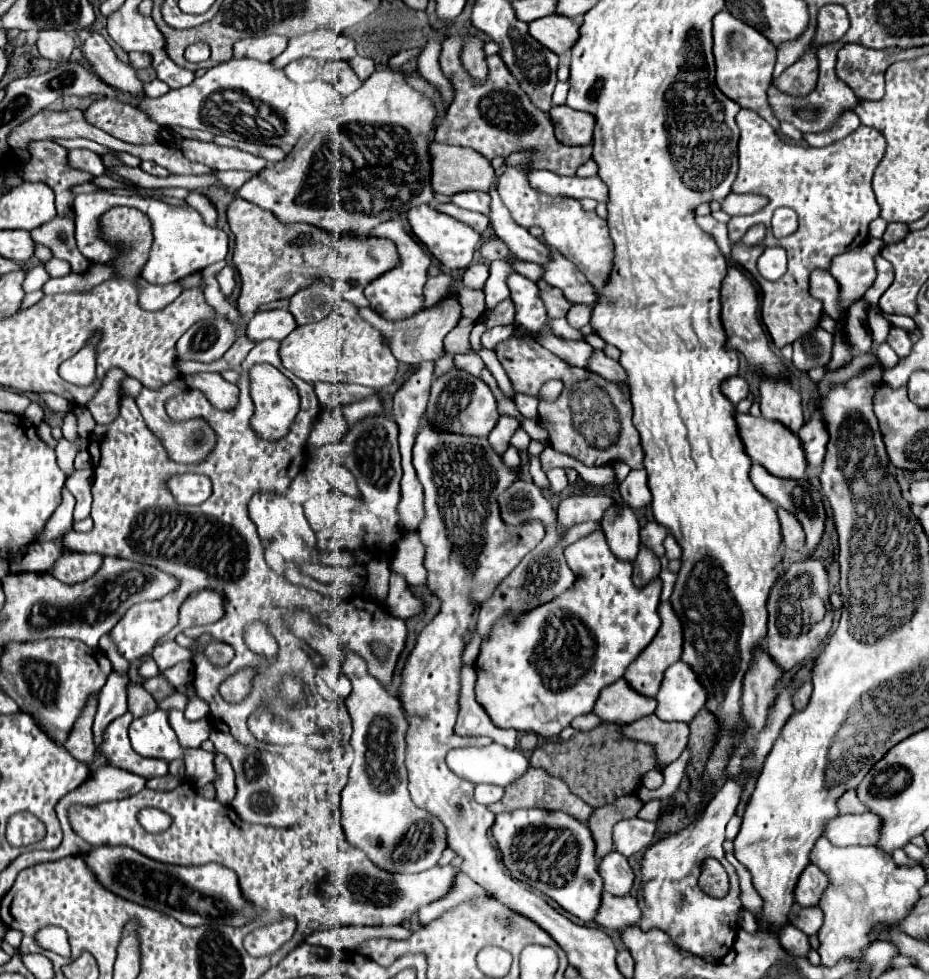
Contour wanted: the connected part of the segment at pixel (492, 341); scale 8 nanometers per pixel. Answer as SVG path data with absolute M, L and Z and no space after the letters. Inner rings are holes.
M503 325L503 327L491 327L491 329L487 329L485 333L483 333L483 337L481 337L481 345L485 347L485 349L495 349L495 345L497 343L501 343L503 339L509 339L511 335L513 335L513 325Z

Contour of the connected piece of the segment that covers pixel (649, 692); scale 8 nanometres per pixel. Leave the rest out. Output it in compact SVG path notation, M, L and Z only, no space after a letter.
M669 601L659 605L659 615L661 615L661 621L663 621L659 633L647 645L647 651L643 651L643 655L639 655L639 659L635 659L635 663L627 669L627 675L625 675L625 679L631 683L631 687L635 691L639 691L641 695L647 695L647 697L655 697L657 695L657 691L661 687L661 681L663 681L665 669L669 665L673 665L675 661L679 661L679 657L683 653L683 627L681 627L681 621L675 615L675 611L673 611Z

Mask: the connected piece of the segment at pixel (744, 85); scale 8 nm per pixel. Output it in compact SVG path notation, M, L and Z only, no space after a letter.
M721 11L713 19L713 55L715 55L715 83L723 95L739 103L743 109L757 111L775 131L779 131L779 121L771 115L767 107L767 87L771 83L771 73L777 61L777 49L759 35L751 25L735 19L729 11Z

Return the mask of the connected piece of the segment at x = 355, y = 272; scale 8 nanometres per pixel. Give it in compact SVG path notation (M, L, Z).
M235 199L231 203L227 217L231 233L235 235L233 263L241 277L237 311L243 317L257 313L259 305L263 303L293 297L299 289L311 285L315 277L327 279L335 287L335 291L347 301L355 303L358 308L369 307L364 295L367 283L399 263L395 245L387 239L345 237L341 241L335 241L331 235L327 235L327 231L319 231L315 227L309 227L307 223L295 223L291 227L281 225L275 215L263 211L261 207L255 207L253 203L245 203L243 199Z

